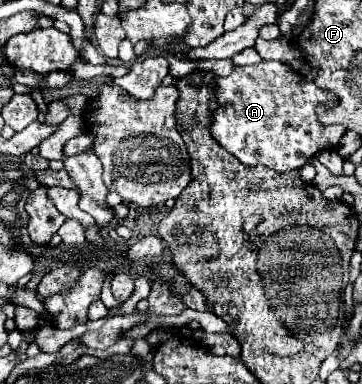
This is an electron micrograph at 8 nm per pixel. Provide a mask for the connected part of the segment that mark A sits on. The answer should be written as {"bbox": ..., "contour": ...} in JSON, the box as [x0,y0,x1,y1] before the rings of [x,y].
{"bbox":[211,61,345,173],"contour":[[[281,61],[235,67],[229,77],[217,79],[219,109],[213,115],[211,133],[221,147],[245,165],[265,165],[281,173],[299,169],[317,151],[337,147],[345,133],[343,127],[323,125],[315,117],[315,107],[329,99],[331,95],[327,91],[305,83]]]}

